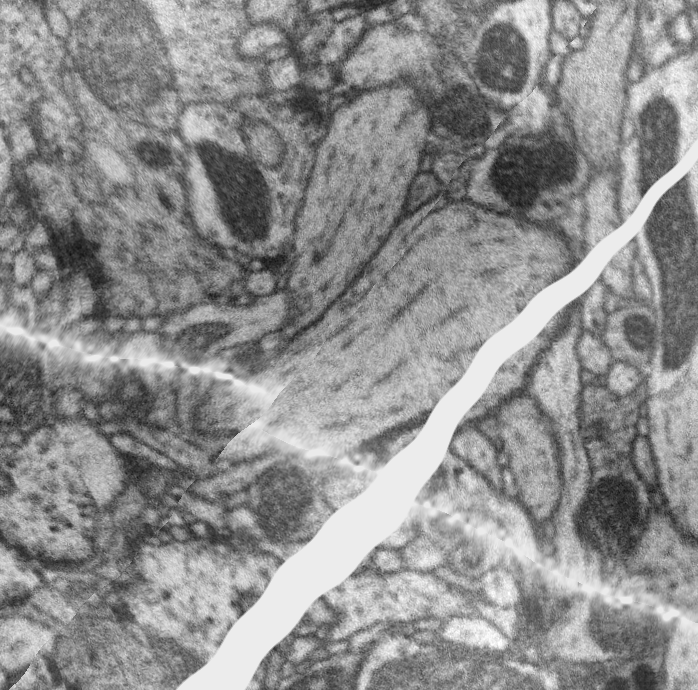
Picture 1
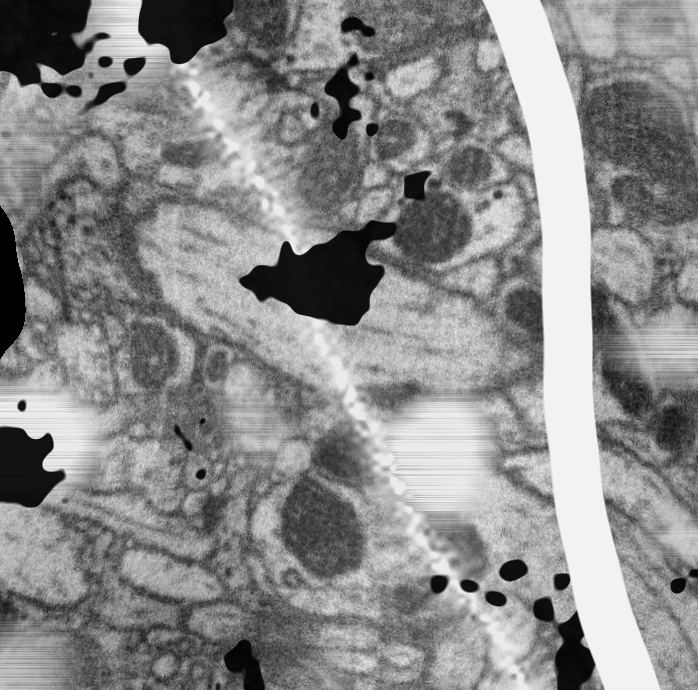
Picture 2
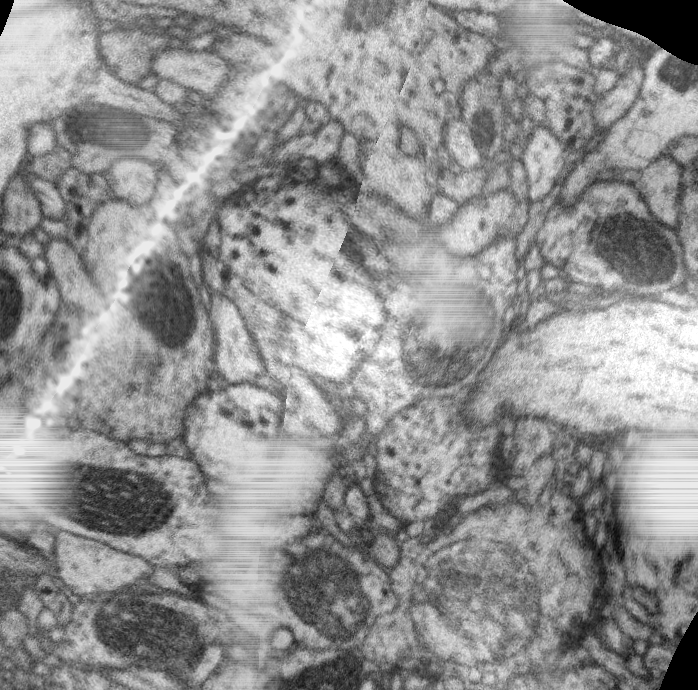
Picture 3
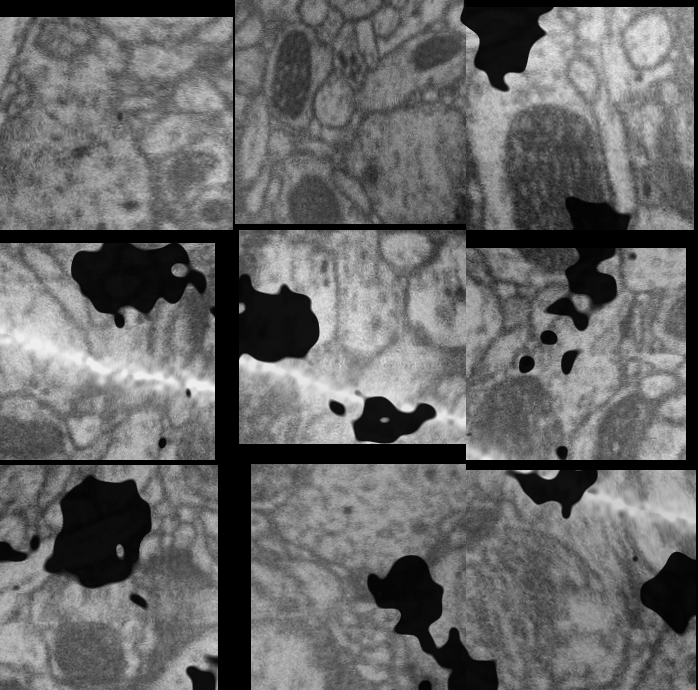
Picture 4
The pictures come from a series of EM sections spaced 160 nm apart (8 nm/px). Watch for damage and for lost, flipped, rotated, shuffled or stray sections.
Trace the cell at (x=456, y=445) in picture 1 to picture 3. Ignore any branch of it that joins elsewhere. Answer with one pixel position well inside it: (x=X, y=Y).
(x=236, y=354)

